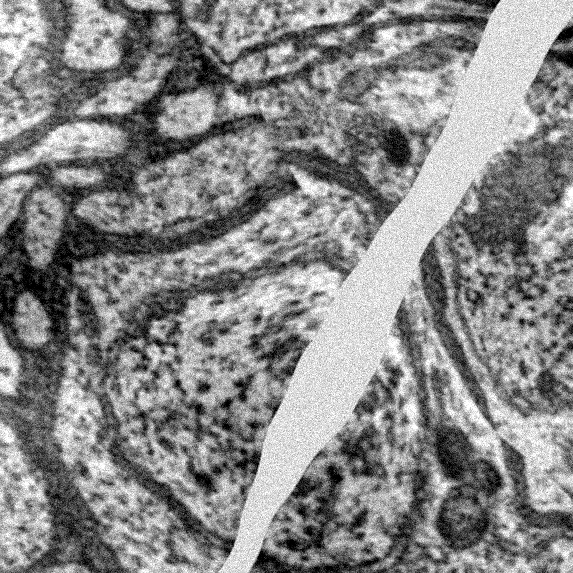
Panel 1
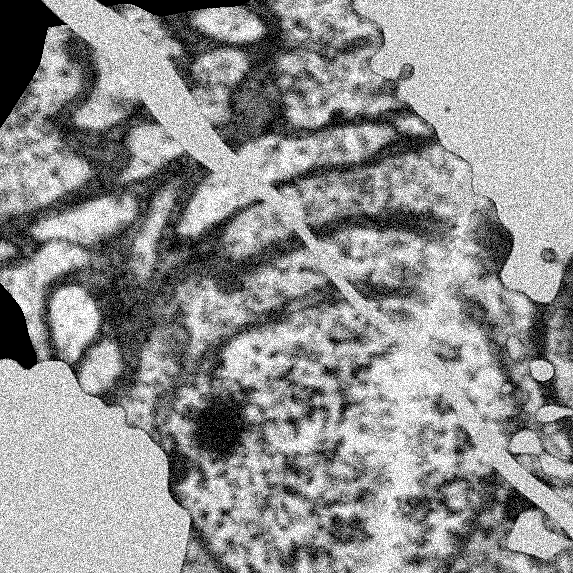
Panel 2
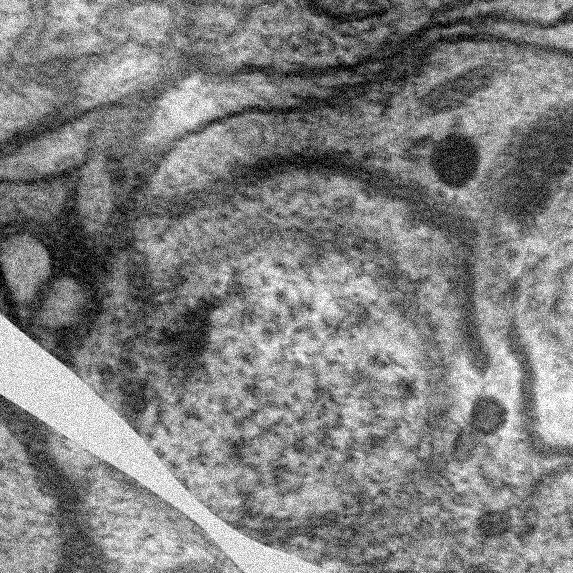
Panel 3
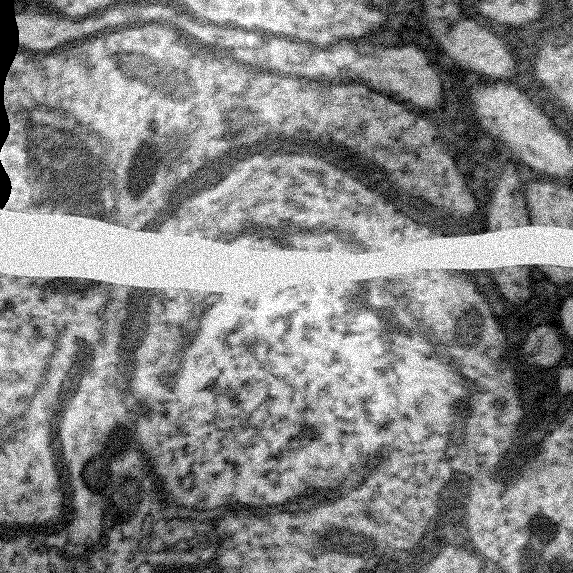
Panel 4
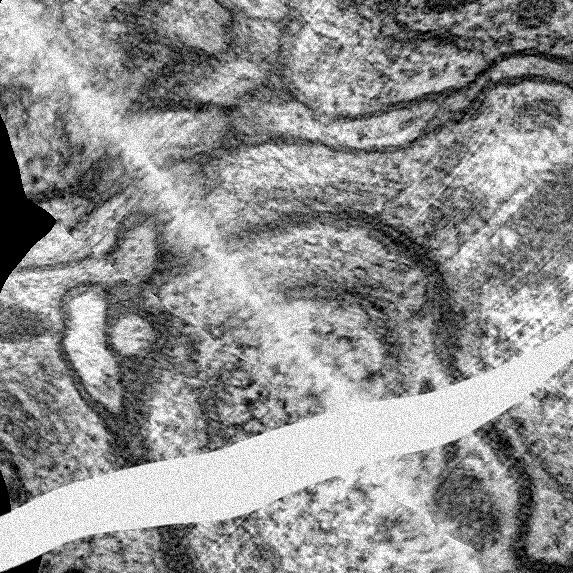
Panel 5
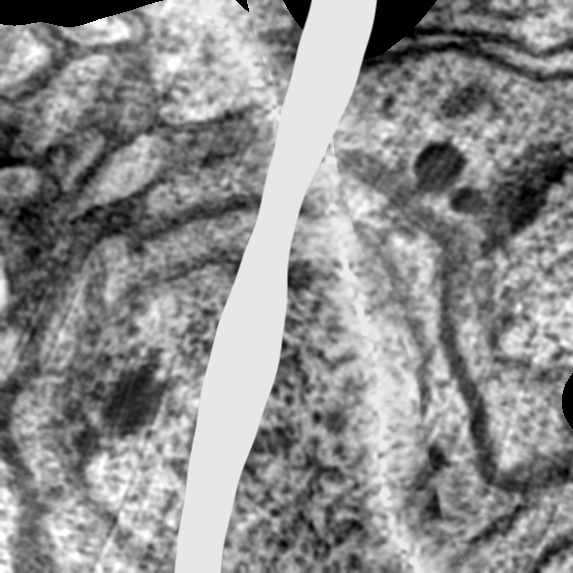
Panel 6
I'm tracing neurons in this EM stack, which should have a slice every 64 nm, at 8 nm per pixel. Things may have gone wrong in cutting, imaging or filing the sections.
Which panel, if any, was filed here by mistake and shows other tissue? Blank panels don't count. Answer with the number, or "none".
none

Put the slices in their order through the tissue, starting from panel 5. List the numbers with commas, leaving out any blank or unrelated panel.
5, 1, 4, 3, 2, 6

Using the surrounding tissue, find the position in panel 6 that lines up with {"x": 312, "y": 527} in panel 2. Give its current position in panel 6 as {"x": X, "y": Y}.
{"x": 269, "y": 513}

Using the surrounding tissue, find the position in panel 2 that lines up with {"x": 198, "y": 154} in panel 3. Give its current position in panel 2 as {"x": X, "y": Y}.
{"x": 259, "y": 224}

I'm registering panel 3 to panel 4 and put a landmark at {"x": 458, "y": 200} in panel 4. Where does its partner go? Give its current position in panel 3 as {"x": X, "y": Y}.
{"x": 154, "y": 195}

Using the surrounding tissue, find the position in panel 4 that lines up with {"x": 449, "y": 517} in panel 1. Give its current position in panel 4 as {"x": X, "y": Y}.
{"x": 135, "y": 491}

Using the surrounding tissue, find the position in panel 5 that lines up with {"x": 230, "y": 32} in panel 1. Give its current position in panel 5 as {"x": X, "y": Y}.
{"x": 328, "y": 96}

